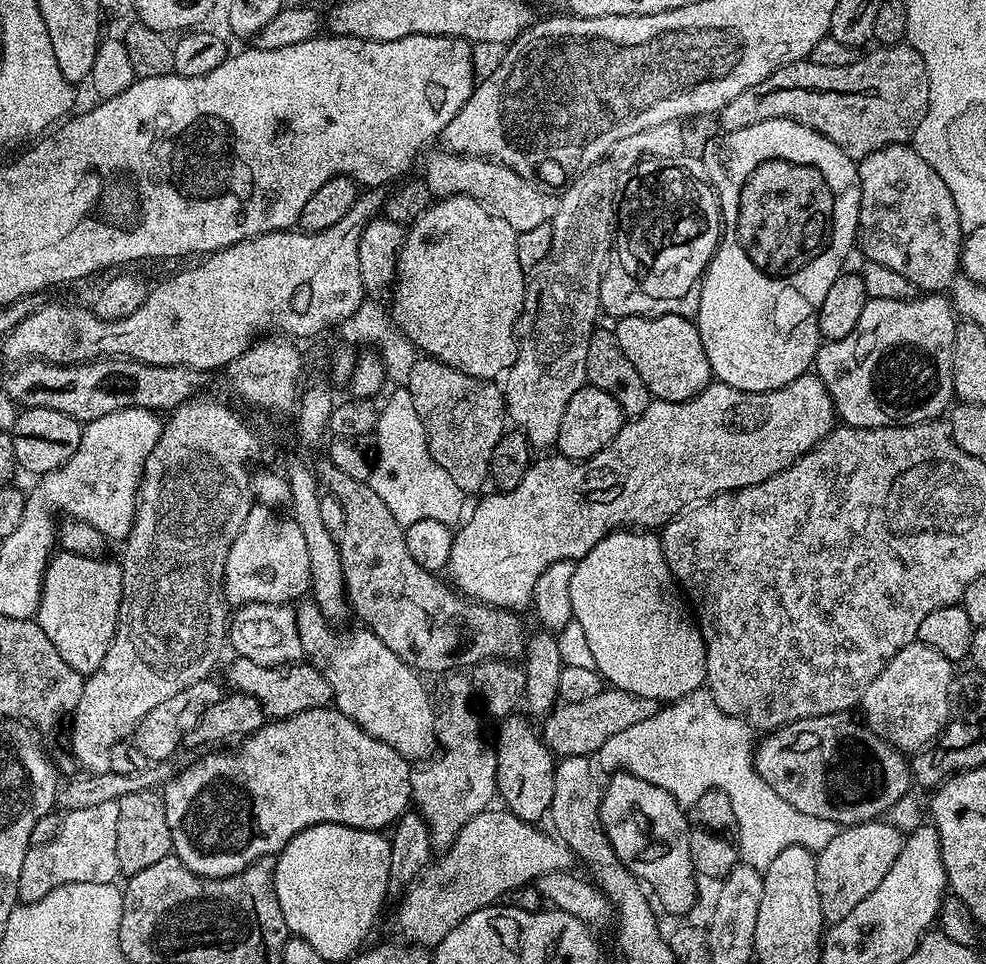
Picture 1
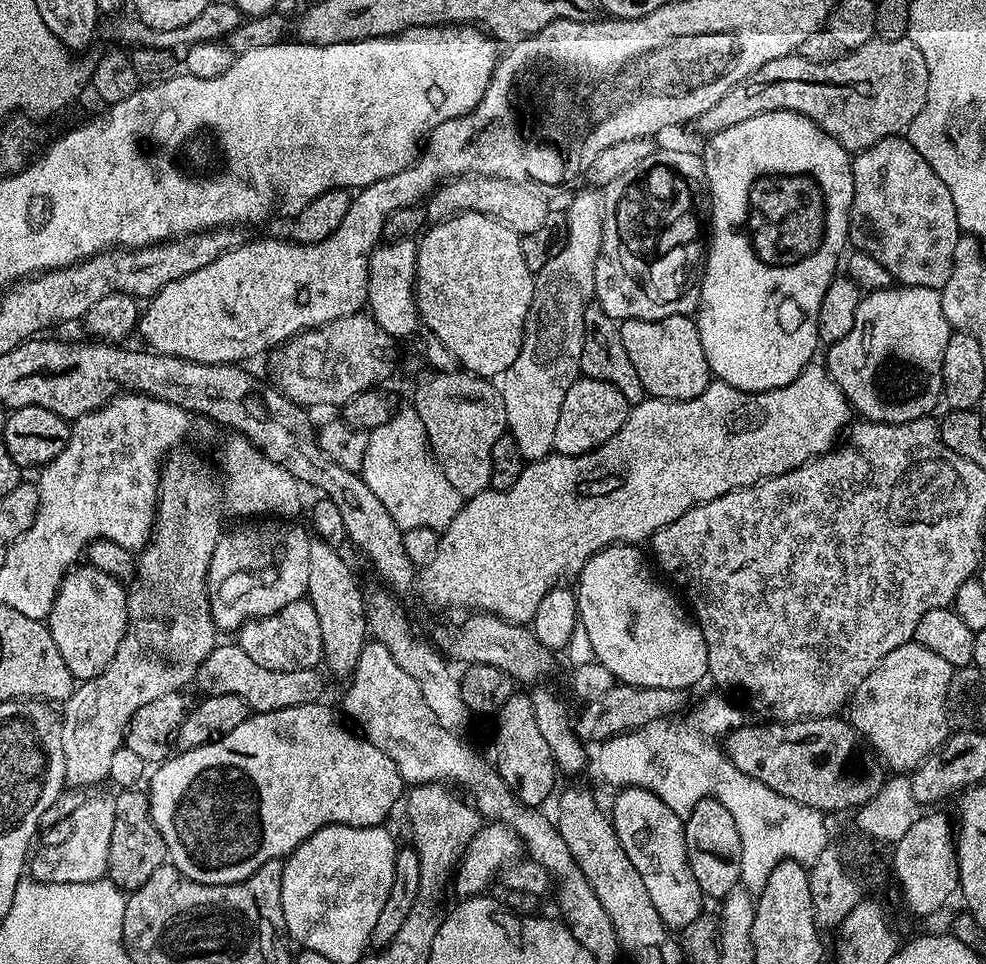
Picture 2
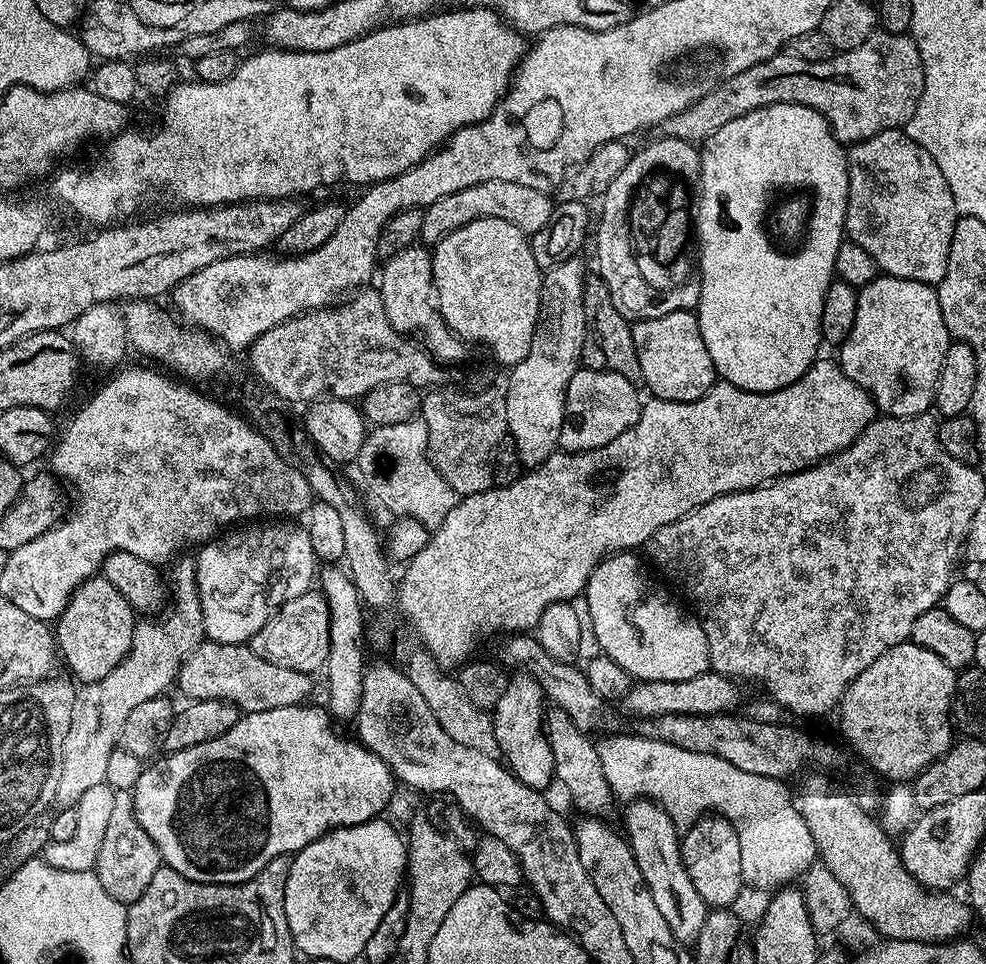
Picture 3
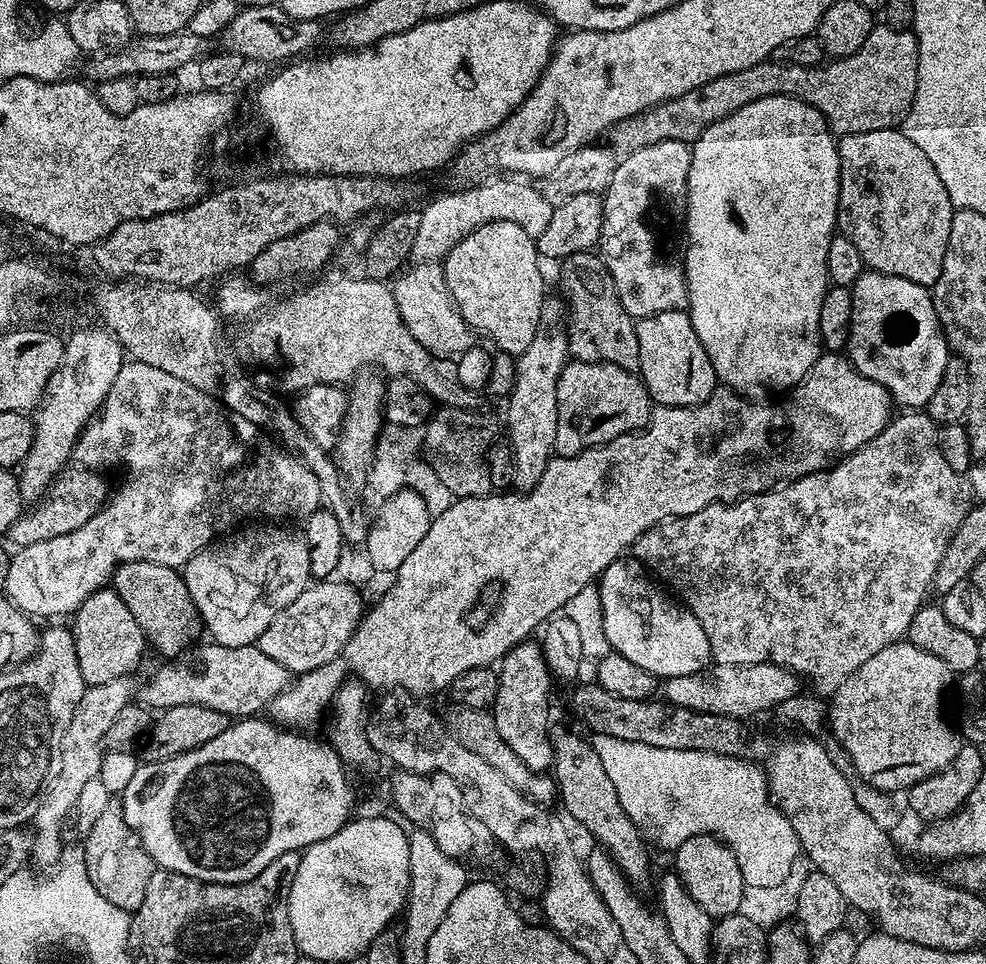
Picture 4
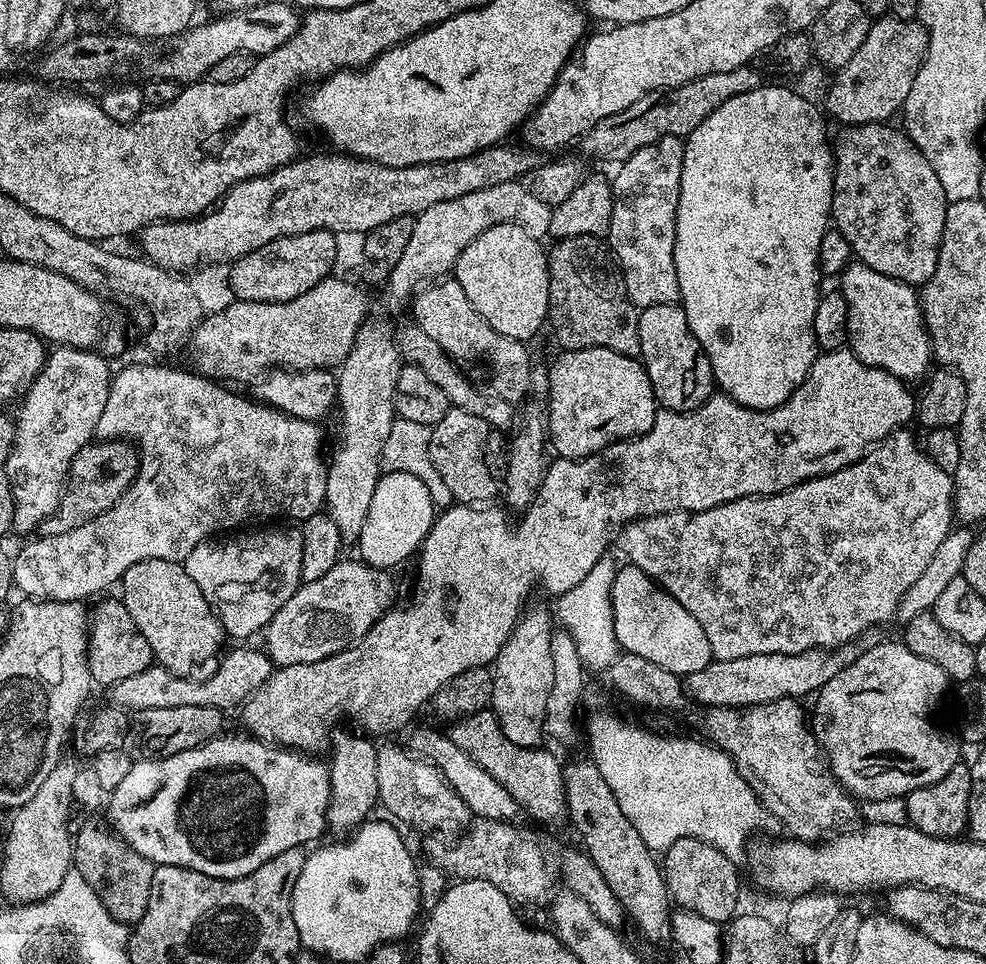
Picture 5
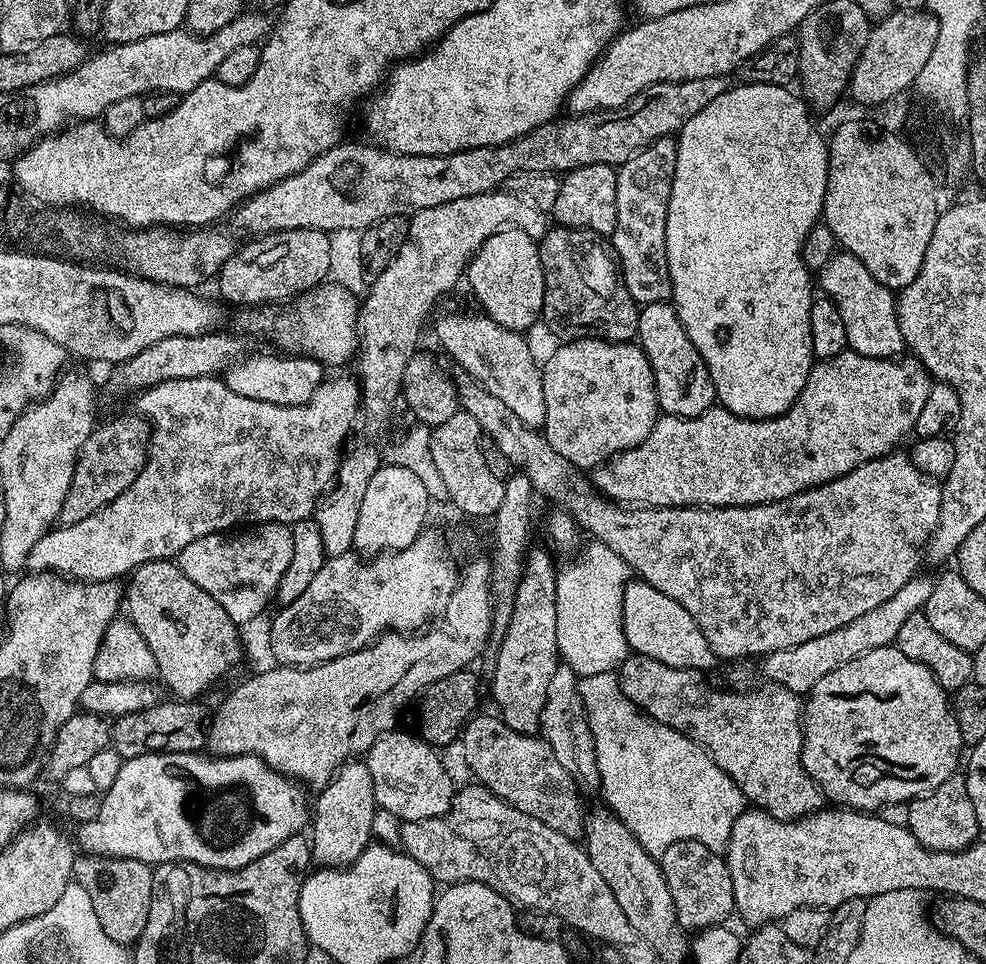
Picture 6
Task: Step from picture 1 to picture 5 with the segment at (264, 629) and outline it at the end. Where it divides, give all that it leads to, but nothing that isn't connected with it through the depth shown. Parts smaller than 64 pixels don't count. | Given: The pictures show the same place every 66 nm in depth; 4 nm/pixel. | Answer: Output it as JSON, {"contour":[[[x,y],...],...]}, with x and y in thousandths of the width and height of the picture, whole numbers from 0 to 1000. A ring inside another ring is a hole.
{"contour":[[[349,579],[334,593],[327,595],[327,600],[313,606],[305,605],[303,612],[290,624],[290,629],[286,629],[286,633],[282,633],[282,637],[278,637],[278,641],[272,646],[270,675],[273,685],[280,691],[313,689],[345,676],[361,667],[362,664],[366,664],[375,654],[375,649],[379,649],[379,645],[383,645],[383,641],[399,630],[398,617],[401,616],[402,610],[394,598],[397,596],[392,592],[374,589],[364,580]]]}

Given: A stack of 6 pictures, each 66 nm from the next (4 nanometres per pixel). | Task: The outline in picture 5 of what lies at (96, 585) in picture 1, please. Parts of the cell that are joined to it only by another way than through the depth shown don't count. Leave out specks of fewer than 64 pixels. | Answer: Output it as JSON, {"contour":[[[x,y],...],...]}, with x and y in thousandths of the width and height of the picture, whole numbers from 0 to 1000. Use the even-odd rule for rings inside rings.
{"contour":[[[102,621],[96,632],[91,635],[89,648],[89,694],[94,706],[112,712],[117,705],[132,703],[132,699],[144,699],[154,690],[154,675],[148,662],[144,662],[144,654],[136,649],[136,641],[132,641],[132,633],[128,633],[125,621]]]}

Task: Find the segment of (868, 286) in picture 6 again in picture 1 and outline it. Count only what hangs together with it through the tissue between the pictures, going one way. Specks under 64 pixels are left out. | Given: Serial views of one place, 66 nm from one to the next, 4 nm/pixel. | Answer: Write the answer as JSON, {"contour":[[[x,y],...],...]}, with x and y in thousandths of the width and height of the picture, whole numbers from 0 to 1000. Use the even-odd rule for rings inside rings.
{"contour":[[[933,305],[924,311],[908,311],[907,309],[890,309],[880,311],[870,330],[870,338],[858,351],[833,356],[828,364],[827,389],[832,391],[836,402],[842,409],[844,422],[848,430],[862,444],[905,444],[909,440],[933,440],[936,436],[948,436],[956,433],[967,418],[966,381],[968,380],[968,342],[972,329],[966,318],[966,312],[957,305]]]}

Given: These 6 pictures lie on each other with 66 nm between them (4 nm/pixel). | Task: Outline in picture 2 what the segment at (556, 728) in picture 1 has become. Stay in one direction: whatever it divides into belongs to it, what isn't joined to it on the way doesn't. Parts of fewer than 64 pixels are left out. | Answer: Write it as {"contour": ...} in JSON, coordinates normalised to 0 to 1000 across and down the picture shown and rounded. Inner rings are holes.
{"contour":[[[626,707],[616,720],[611,720],[611,724],[597,726],[589,733],[592,735],[589,737],[588,744],[585,742],[582,747],[584,762],[593,770],[599,770],[599,768],[612,770],[621,763],[641,759],[644,755],[650,755],[659,749],[689,743],[699,733],[698,722],[699,719],[693,714],[685,714],[684,716],[648,714]]]}

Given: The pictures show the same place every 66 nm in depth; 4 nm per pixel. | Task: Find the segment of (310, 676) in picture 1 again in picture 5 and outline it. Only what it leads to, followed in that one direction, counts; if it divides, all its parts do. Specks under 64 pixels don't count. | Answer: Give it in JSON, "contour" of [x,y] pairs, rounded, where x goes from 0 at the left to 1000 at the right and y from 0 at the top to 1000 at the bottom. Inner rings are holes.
{"contour":[[[239,670],[236,676],[228,675],[222,682],[223,690],[208,705],[178,701],[163,689],[155,687],[148,695],[144,695],[144,699],[132,699],[132,703],[117,705],[112,711],[113,729],[134,741],[144,737],[168,737],[168,732],[217,732],[224,737],[232,737],[231,734],[237,733],[238,730],[239,733],[246,731],[278,696],[271,675],[264,673],[263,676],[260,672],[247,671],[252,670]]]}

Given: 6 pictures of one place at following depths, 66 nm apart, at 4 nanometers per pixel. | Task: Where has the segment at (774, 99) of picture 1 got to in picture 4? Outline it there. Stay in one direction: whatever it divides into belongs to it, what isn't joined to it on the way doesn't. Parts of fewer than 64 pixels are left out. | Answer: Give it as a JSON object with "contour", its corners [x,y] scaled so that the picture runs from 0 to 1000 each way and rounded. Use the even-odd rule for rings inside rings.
{"contour":[[[885,27],[878,44],[874,44],[866,56],[853,58],[827,71],[814,71],[812,66],[788,64],[780,60],[773,66],[757,68],[757,73],[732,77],[711,91],[700,93],[688,102],[680,102],[674,108],[665,108],[654,116],[627,127],[617,134],[615,145],[621,157],[630,163],[638,162],[643,156],[651,156],[651,151],[663,151],[663,147],[701,147],[724,131],[724,127],[757,110],[757,106],[778,100],[807,100],[826,109],[849,142],[913,133],[927,106],[932,59],[928,33],[919,29]]]}

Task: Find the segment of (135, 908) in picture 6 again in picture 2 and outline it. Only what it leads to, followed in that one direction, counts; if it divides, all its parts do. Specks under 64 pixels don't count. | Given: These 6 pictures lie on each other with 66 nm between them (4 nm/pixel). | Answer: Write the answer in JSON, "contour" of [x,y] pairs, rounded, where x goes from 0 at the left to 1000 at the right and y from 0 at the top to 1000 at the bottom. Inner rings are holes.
{"contour":[[[122,820],[116,826],[118,848],[116,865],[112,865],[112,890],[109,912],[123,923],[136,923],[170,892],[170,879],[160,863],[150,835],[150,827],[142,820]]]}

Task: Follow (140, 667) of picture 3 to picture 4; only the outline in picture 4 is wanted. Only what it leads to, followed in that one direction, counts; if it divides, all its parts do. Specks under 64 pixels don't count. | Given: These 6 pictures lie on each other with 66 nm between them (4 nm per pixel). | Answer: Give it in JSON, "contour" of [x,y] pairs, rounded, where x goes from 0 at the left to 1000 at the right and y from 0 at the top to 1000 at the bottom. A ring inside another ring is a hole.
{"contour":[[[129,701],[116,703],[116,707],[94,710],[86,713],[83,724],[71,745],[71,753],[67,753],[67,761],[63,761],[63,786],[59,795],[59,803],[53,806],[49,816],[45,818],[34,848],[34,866],[32,868],[31,891],[42,896],[42,901],[49,902],[62,895],[61,862],[65,859],[65,850],[72,843],[79,832],[79,824],[83,824],[87,811],[98,808],[103,795],[103,786],[108,779],[105,767],[116,753],[116,745],[125,734],[131,733],[134,726],[134,709]]]}

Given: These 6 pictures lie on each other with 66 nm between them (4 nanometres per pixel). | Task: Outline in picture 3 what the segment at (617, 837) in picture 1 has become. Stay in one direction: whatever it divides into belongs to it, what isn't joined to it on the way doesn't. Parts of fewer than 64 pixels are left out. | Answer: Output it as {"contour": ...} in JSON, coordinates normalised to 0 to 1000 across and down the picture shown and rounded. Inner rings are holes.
{"contour":[[[643,830],[634,838],[637,839],[633,842],[632,862],[671,953],[675,955],[675,961],[680,961],[680,966],[684,973],[688,973],[688,977],[696,981],[705,980],[708,969],[712,969],[712,956],[716,956],[720,943],[716,936],[712,936],[704,915],[700,915],[700,907],[696,907],[690,885],[691,864],[686,854],[673,838],[660,830]]]}

